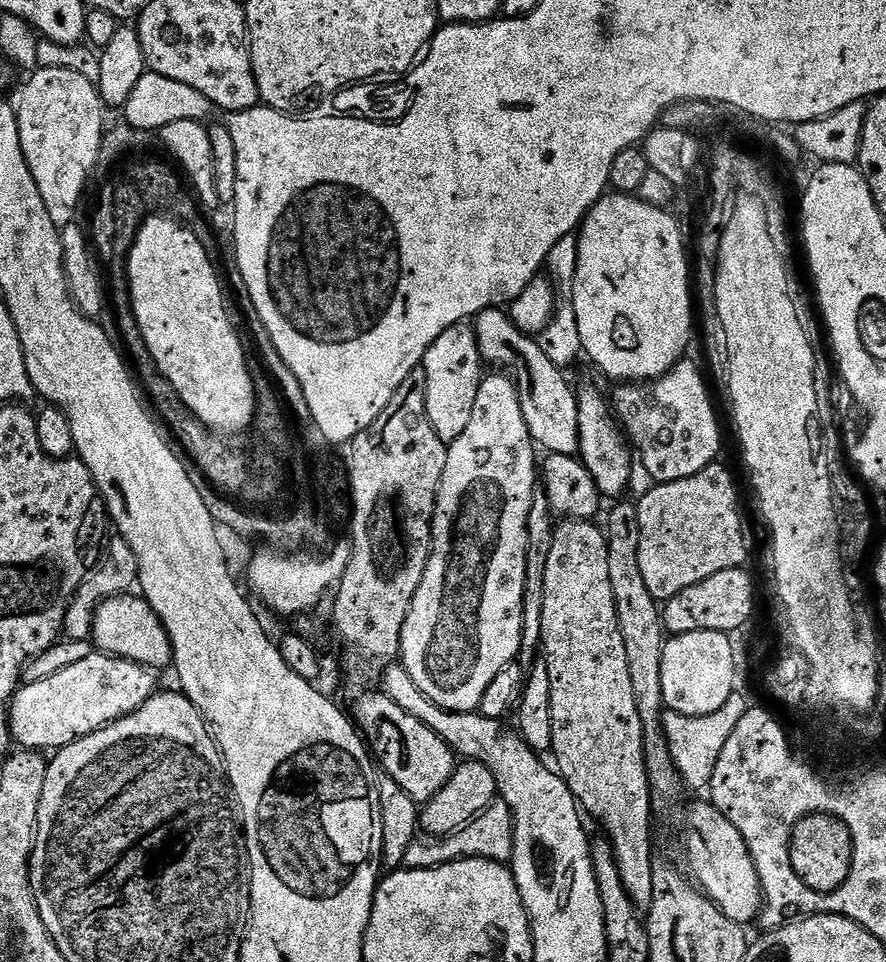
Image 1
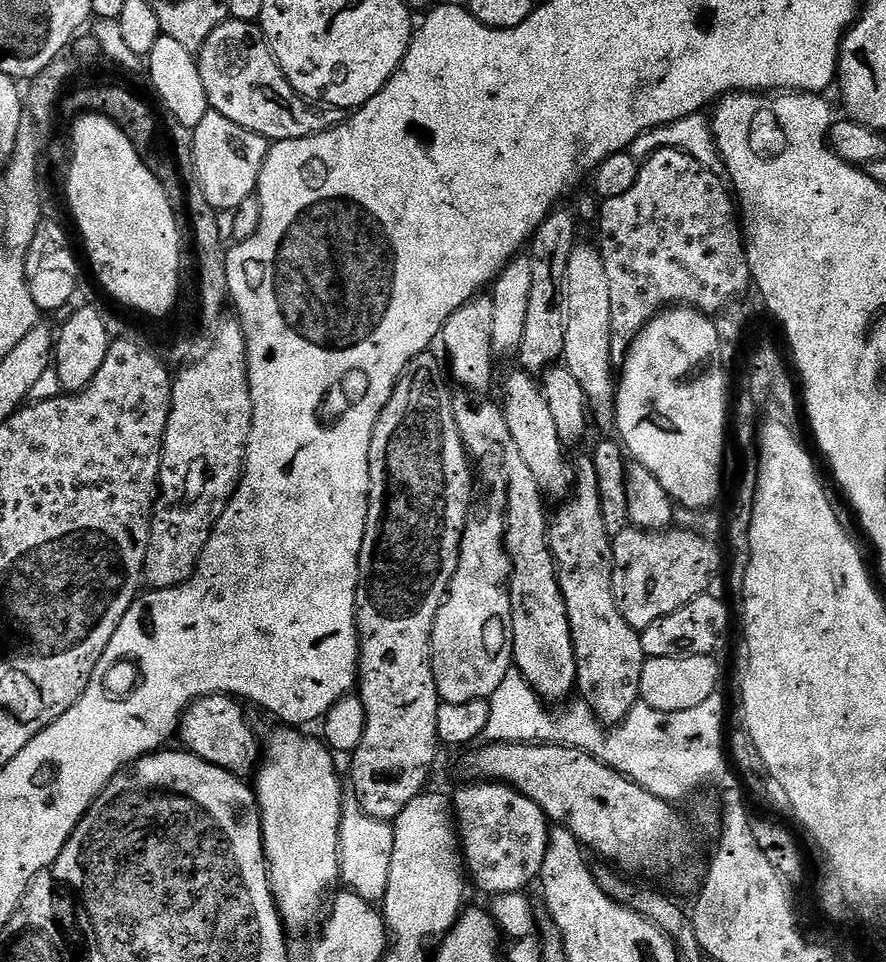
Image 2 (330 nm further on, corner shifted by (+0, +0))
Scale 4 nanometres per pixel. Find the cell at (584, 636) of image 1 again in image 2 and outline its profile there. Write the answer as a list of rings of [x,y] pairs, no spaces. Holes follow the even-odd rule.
[[[515,371],[504,380],[504,400],[502,399],[506,426],[510,426],[510,438],[514,446],[518,446],[518,454],[522,454],[526,466],[530,466],[530,474],[538,478],[541,492],[549,497],[565,497],[574,486],[574,472],[570,467],[570,460],[568,464],[564,457],[565,441],[558,434],[554,414],[550,414],[550,406],[546,406],[546,398],[537,377],[531,372]]]

